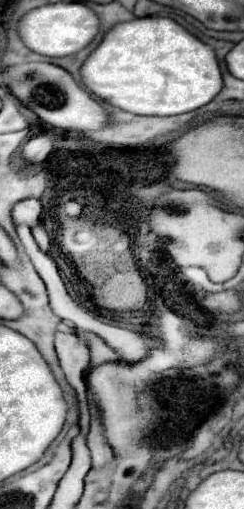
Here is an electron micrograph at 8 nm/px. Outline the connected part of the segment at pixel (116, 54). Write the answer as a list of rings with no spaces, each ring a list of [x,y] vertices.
[[[161,16],[133,18],[129,22],[115,24],[97,44],[97,48],[87,56],[87,60],[81,64],[79,72],[83,86],[99,100],[115,108],[121,108],[125,112],[143,114],[143,116],[175,116],[197,110],[207,102],[211,102],[223,86],[221,70],[213,48],[191,36],[175,20]]]

